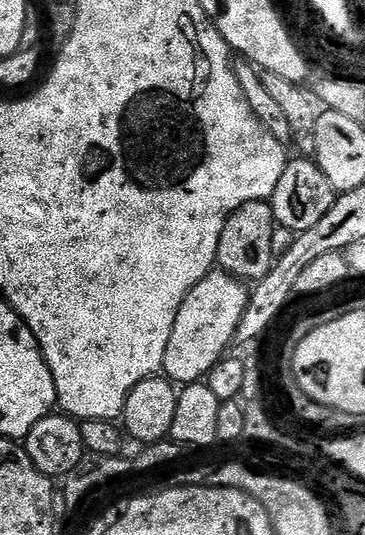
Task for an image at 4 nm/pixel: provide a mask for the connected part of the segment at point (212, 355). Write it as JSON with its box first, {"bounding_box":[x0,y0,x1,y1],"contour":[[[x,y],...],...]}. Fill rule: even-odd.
{"bounding_box":[163,271,249,386],"contour":[[[223,271],[207,273],[190,295],[186,295],[178,319],[174,319],[174,331],[170,331],[170,343],[166,343],[163,376],[181,386],[203,382],[234,345],[236,329],[242,323],[249,296],[249,286],[239,277],[231,277]]]}

